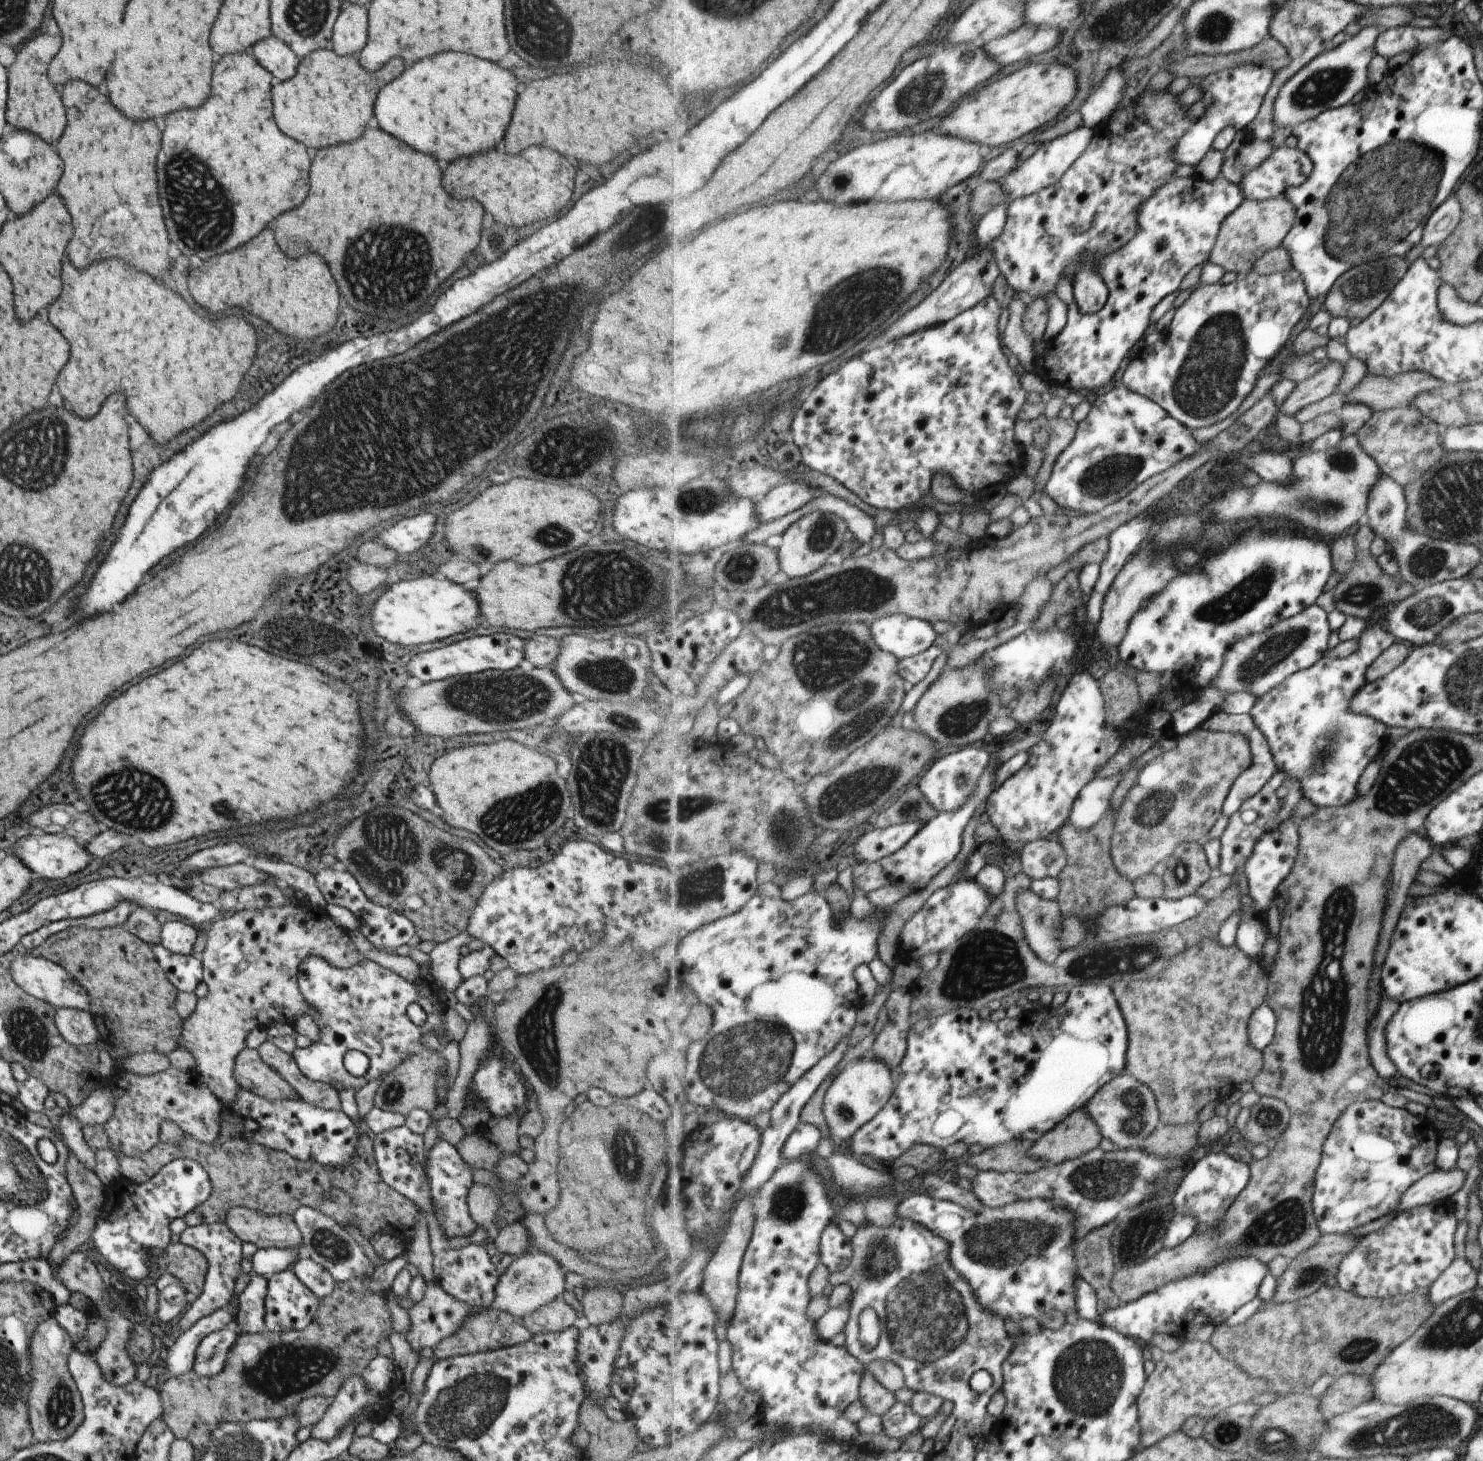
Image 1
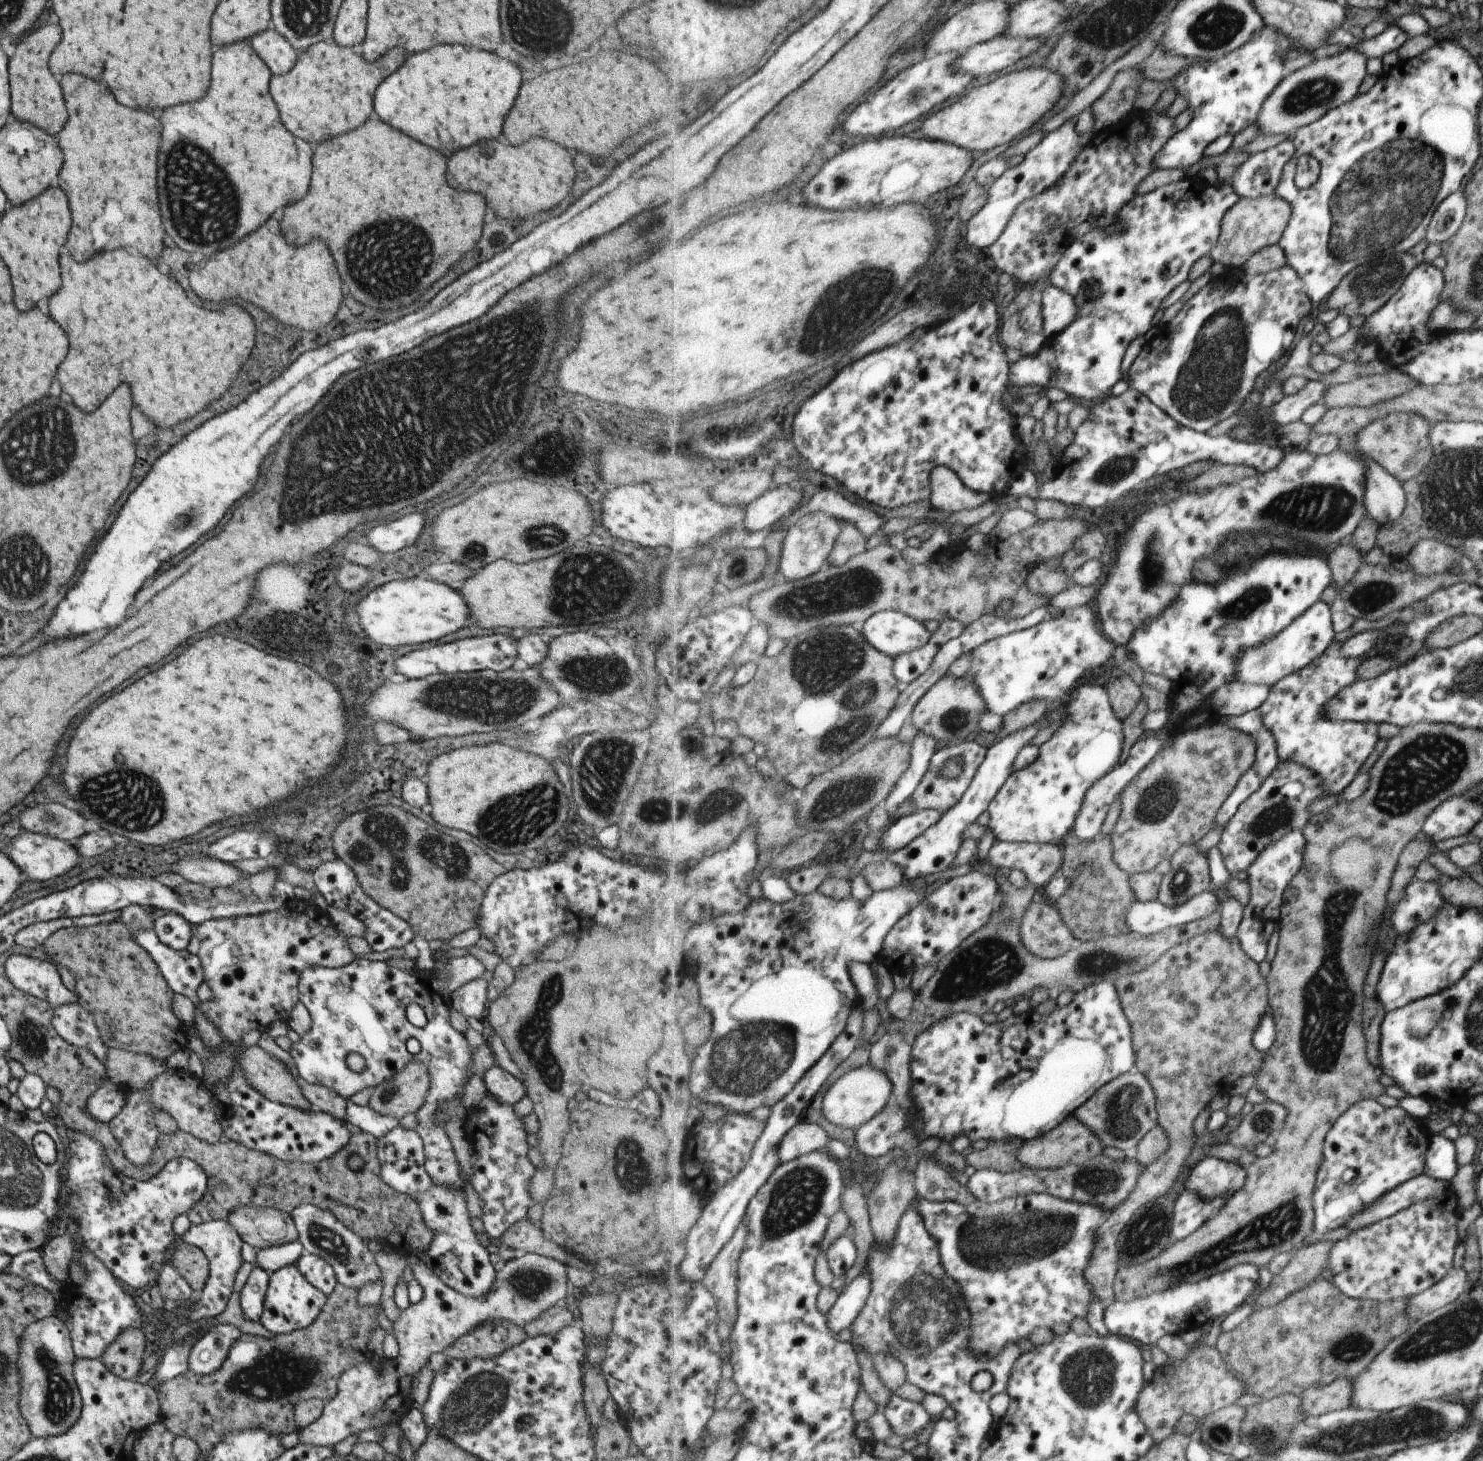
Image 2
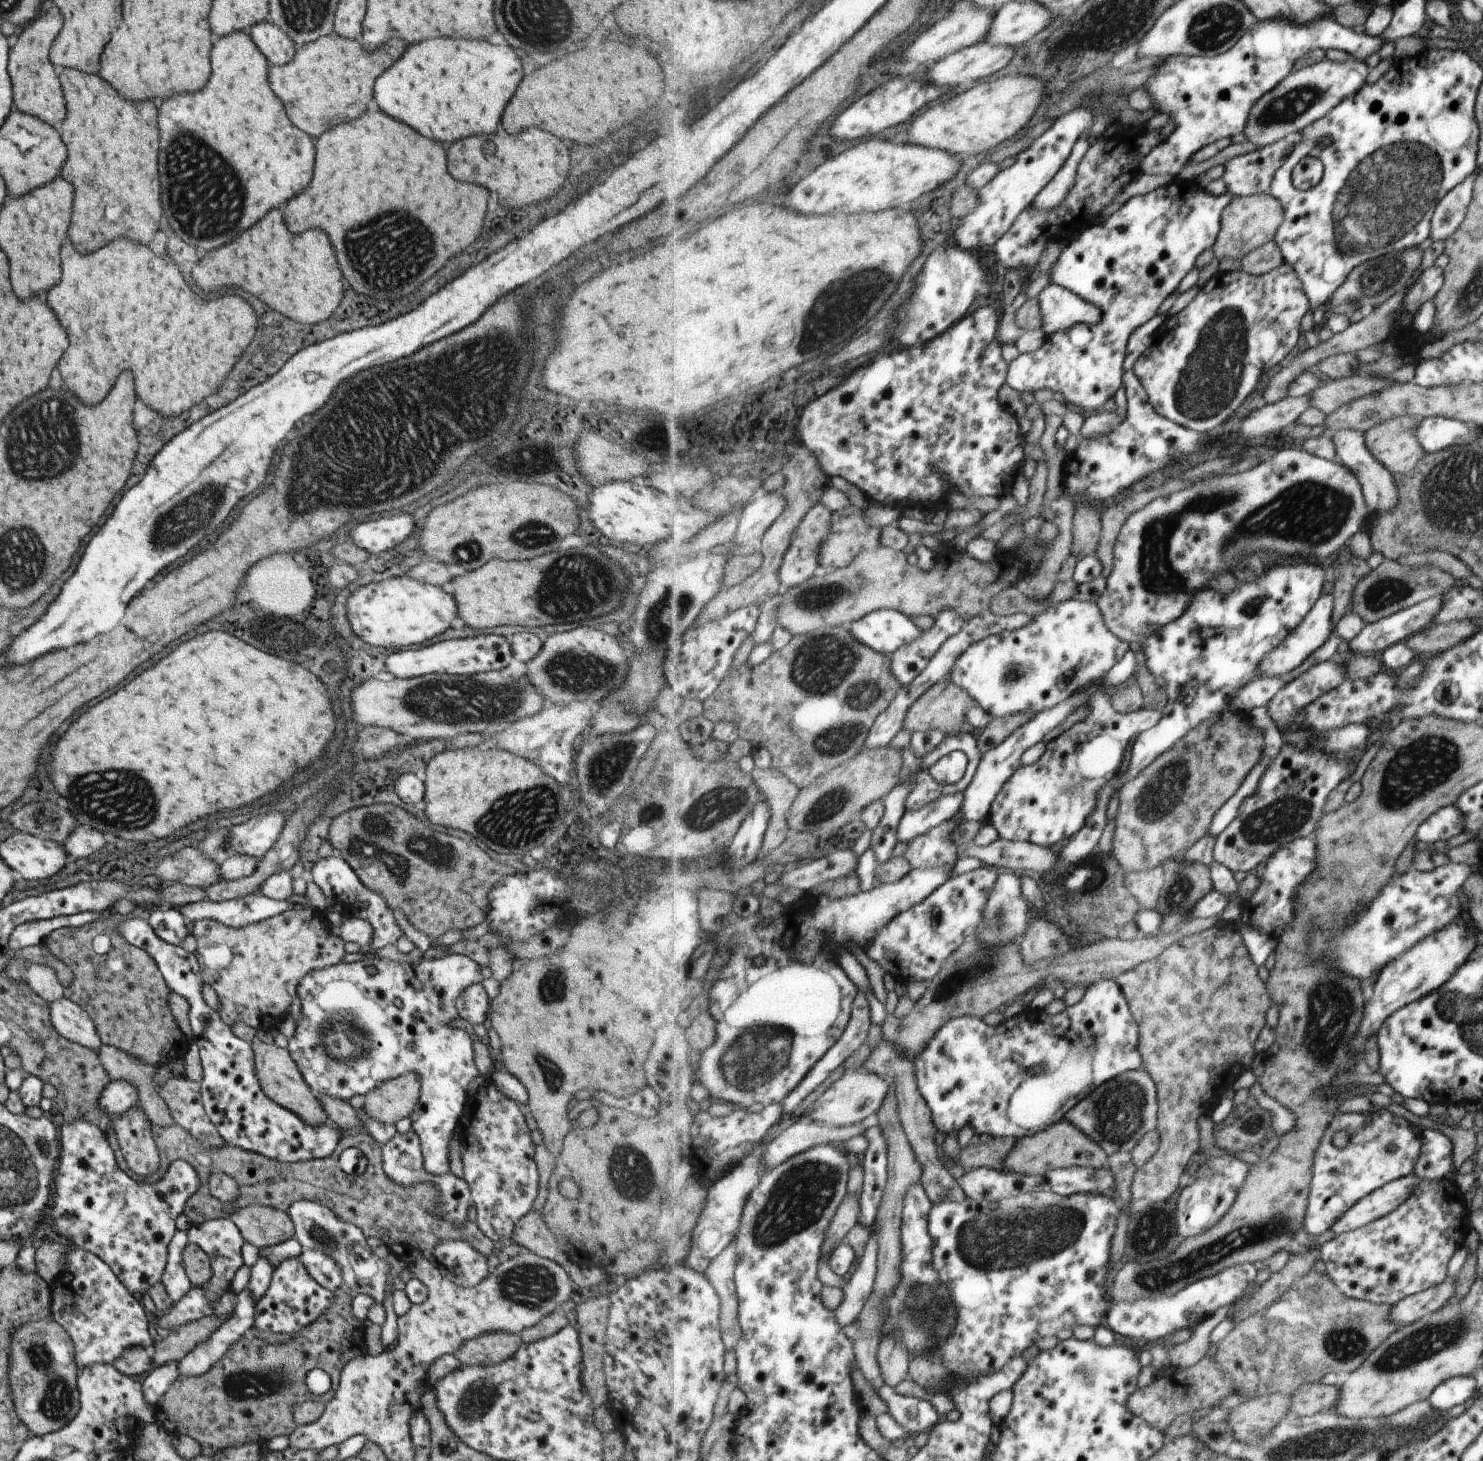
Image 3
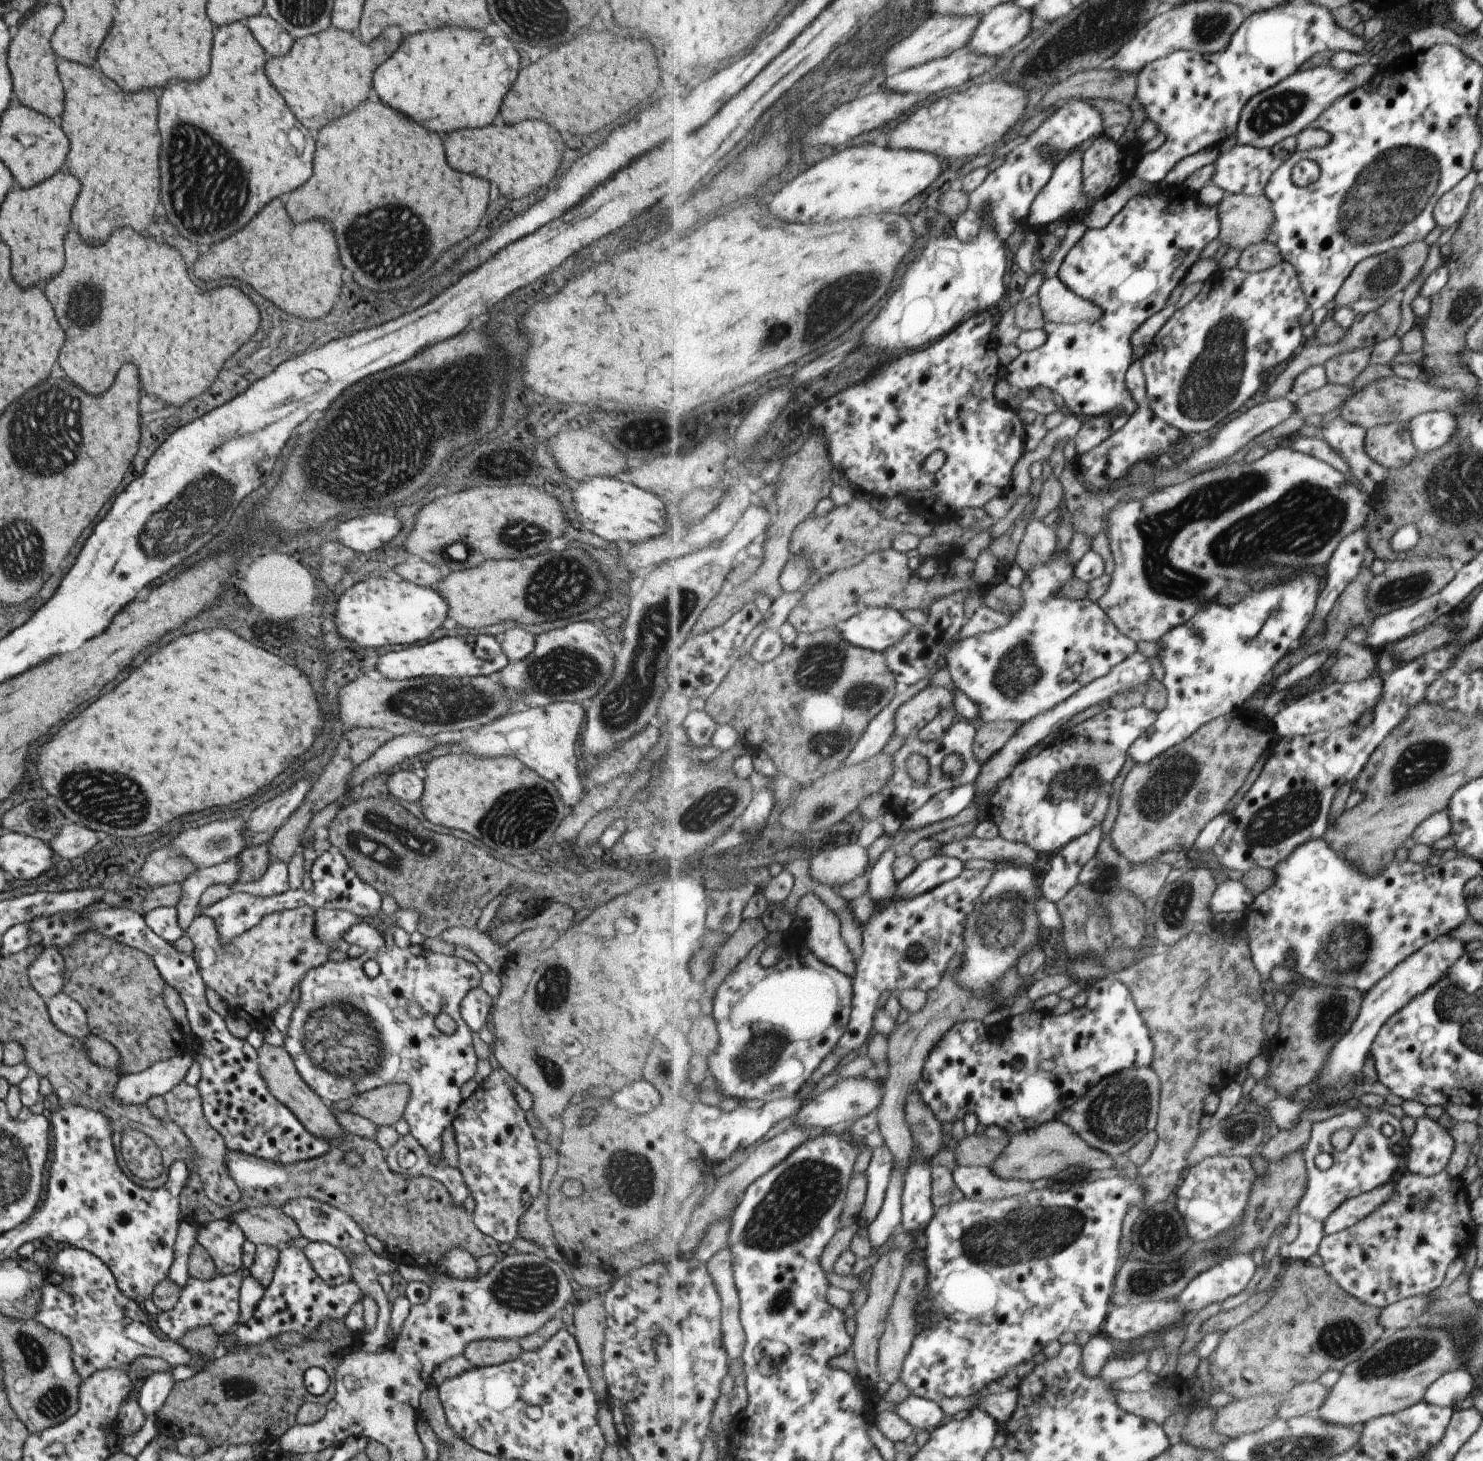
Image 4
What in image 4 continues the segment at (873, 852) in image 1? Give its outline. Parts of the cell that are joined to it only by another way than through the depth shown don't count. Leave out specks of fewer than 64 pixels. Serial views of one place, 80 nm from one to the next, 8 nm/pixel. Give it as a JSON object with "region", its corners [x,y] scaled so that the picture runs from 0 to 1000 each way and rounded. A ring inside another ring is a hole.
{"region":[[[659,533],[657,535],[645,538],[641,541],[636,541],[630,543],[627,549],[620,556],[614,557],[608,563],[608,567],[610,568],[620,568],[624,565],[628,565],[630,563],[636,563],[640,560],[644,560],[645,557],[648,557],[652,552],[659,546]]]}

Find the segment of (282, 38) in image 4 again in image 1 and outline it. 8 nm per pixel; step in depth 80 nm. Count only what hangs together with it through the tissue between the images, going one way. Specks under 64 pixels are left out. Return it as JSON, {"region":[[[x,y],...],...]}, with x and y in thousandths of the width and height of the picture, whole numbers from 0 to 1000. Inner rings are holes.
{"region":[[[184,25],[174,27],[168,33],[168,37],[184,52],[184,55],[187,53],[189,56],[199,51],[202,42],[192,29]]]}

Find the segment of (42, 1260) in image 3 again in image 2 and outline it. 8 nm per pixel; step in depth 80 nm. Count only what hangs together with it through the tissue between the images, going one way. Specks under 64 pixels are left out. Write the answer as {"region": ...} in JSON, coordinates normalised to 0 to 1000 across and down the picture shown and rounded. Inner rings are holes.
{"region":[[[48,845],[38,846],[26,854],[26,859],[34,875],[44,878],[46,873],[46,865],[51,859],[50,849]]]}

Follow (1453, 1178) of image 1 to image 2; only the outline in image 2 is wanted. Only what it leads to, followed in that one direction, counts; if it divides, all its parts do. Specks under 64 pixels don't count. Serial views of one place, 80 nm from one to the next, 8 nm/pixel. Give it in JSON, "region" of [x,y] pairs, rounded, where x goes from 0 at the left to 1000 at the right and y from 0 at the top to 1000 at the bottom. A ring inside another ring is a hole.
{"region":[[[955,804],[945,810],[942,810],[939,815],[931,817],[929,821],[926,821],[923,825],[920,825],[918,830],[912,831],[910,836],[906,839],[910,842],[918,841],[930,835],[941,831],[955,823],[969,820],[978,809],[968,808],[965,805]]]}

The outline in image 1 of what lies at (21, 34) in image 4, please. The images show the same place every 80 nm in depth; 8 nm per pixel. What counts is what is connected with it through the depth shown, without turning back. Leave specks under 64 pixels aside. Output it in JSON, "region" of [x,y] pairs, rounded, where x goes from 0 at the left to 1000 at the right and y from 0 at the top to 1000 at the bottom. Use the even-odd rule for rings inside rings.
{"region":[[[25,25],[10,37],[9,48],[5,48],[5,75],[3,81],[11,89],[20,89],[29,97],[37,99],[44,88],[44,75],[41,73],[38,62],[32,55],[32,44],[41,31],[40,25]]]}

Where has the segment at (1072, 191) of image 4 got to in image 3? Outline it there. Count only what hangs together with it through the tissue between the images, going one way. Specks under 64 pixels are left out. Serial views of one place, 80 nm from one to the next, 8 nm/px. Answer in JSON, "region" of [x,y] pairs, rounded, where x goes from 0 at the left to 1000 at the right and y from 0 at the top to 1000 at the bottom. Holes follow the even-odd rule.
{"region":[[[732,94],[726,96],[724,104],[721,106],[717,115],[713,120],[701,132],[697,137],[697,142],[704,144],[711,145],[712,142],[719,138],[721,131],[725,127],[727,114],[729,114],[732,105],[734,104],[736,99]]]}

